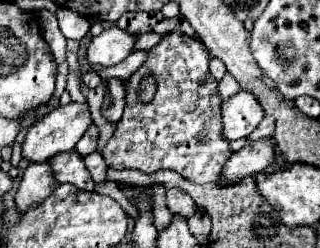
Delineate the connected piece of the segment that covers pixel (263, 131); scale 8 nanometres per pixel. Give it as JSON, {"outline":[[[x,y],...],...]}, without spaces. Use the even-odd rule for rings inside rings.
{"outline":[[[264,117],[262,123],[254,129],[254,133],[248,137],[248,143],[254,143],[254,141],[260,141],[260,139],[270,139],[274,135],[274,119],[272,117]]]}

